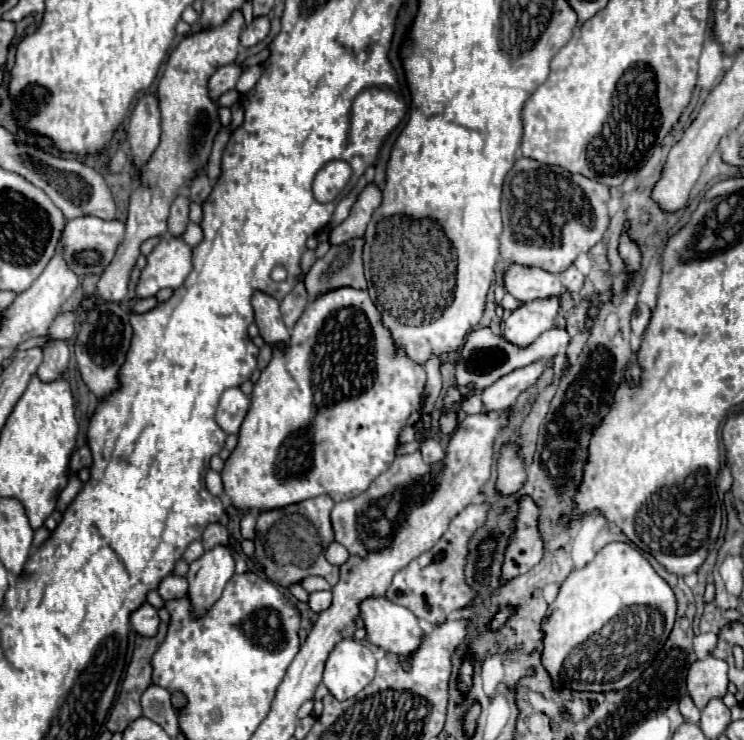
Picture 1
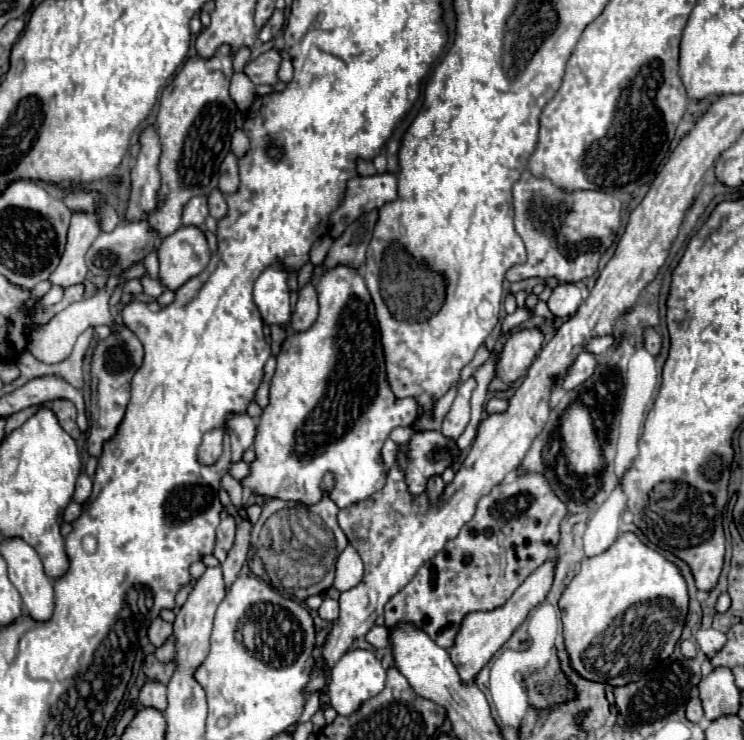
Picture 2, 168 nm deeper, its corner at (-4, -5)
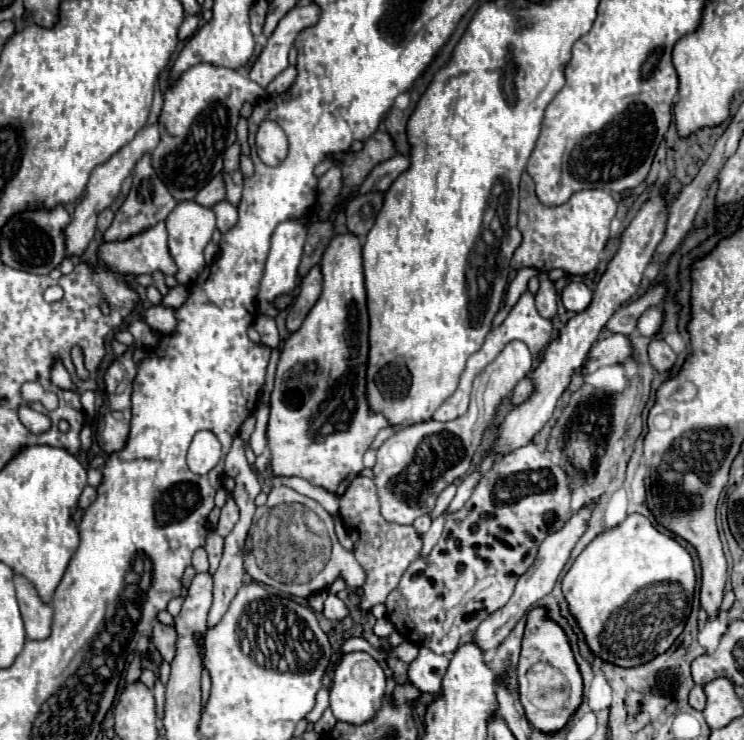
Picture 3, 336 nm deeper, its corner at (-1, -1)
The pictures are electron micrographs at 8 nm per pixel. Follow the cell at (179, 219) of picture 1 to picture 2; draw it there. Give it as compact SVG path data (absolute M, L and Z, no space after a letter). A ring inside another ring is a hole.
M196 196L188 202L188 206L184 208L184 214L182 214L182 224L184 226L200 226L208 216L208 198L206 196Z

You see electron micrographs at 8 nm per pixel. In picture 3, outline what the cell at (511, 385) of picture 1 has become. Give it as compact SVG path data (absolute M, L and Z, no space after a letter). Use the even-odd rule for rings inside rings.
M613 334L613 336L607 336L603 340L599 340L591 350L589 350L589 356L583 364L583 376L603 368L603 366L611 366L611 364L619 364L623 362L625 358L631 356L631 342L627 336L623 334Z

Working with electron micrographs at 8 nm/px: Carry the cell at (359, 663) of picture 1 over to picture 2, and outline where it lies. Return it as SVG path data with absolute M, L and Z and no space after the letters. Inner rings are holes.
M350 650L332 668L332 680L330 680L330 688L328 688L330 706L340 716L350 716L366 700L378 696L384 690L384 684L386 684L386 672L384 672L380 660L374 656L374 652L370 652L370 650Z

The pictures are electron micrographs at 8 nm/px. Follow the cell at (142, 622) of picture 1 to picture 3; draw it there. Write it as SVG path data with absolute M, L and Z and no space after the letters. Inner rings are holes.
M155 620L151 642L159 650L163 660L167 660L167 662L173 660L173 656L175 656L175 628L173 626L165 626L159 620Z

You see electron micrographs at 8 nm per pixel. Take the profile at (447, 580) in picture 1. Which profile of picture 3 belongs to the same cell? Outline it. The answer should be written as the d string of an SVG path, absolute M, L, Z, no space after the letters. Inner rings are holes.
M529 444L529 446L523 446L519 450L515 450L513 454L501 458L499 462L493 464L493 468L481 478L481 482L477 484L477 488L473 490L471 498L465 502L465 506L459 510L459 512L453 512L453 514L447 514L447 520L445 520L445 528L443 528L443 534L439 538L439 542L435 544L435 548L431 550L429 556L423 556L423 558L417 558L409 568L407 572L403 574L399 586L387 596L385 600L385 606L387 606L387 612L385 612L385 618L395 626L395 630L411 644L415 646L425 646L429 650L433 650L435 654L449 654L449 652L455 652L457 646L461 646L461 642L469 642L471 640L471 634L473 630L489 616L493 614L495 610L499 610L501 606L505 606L513 594L513 588L515 588L515 582L519 580L519 576L523 572L527 572L527 568L533 564L535 556L537 556L537 548L539 544L551 534L551 532L557 532L561 530L561 526L565 524L567 516L569 516L569 510L571 510L571 492L569 492L569 484L567 484L567 476L565 472L561 470L561 466L557 466L547 454L543 454L537 446Z

